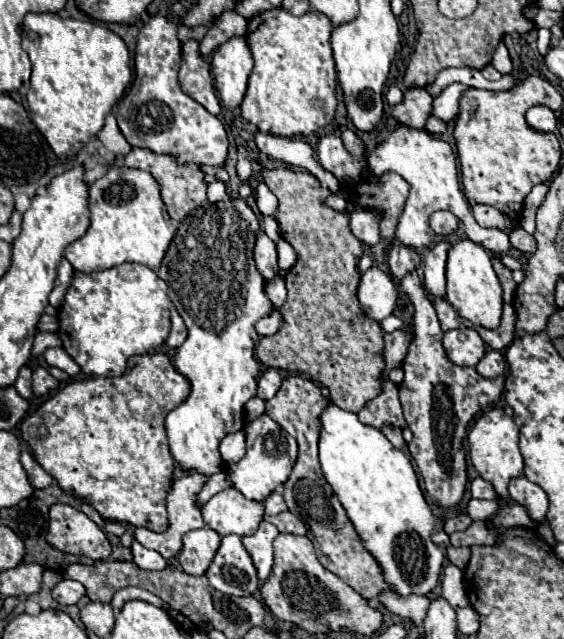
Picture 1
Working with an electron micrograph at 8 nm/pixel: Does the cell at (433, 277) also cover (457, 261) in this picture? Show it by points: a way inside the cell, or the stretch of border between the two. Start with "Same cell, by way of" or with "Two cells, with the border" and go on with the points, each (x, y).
Two cells, with the border (445, 298), (446, 262), (451, 242)

